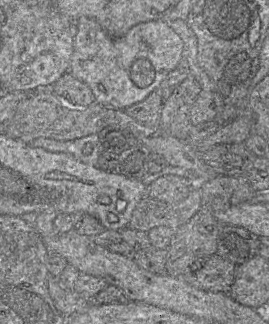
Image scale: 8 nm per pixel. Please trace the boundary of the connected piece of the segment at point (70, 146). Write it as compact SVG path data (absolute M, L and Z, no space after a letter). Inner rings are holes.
M98 134L69 141L37 138L29 142L29 144L33 147L43 148L51 152L70 153L81 162L92 166L99 166L100 156L104 152Z

